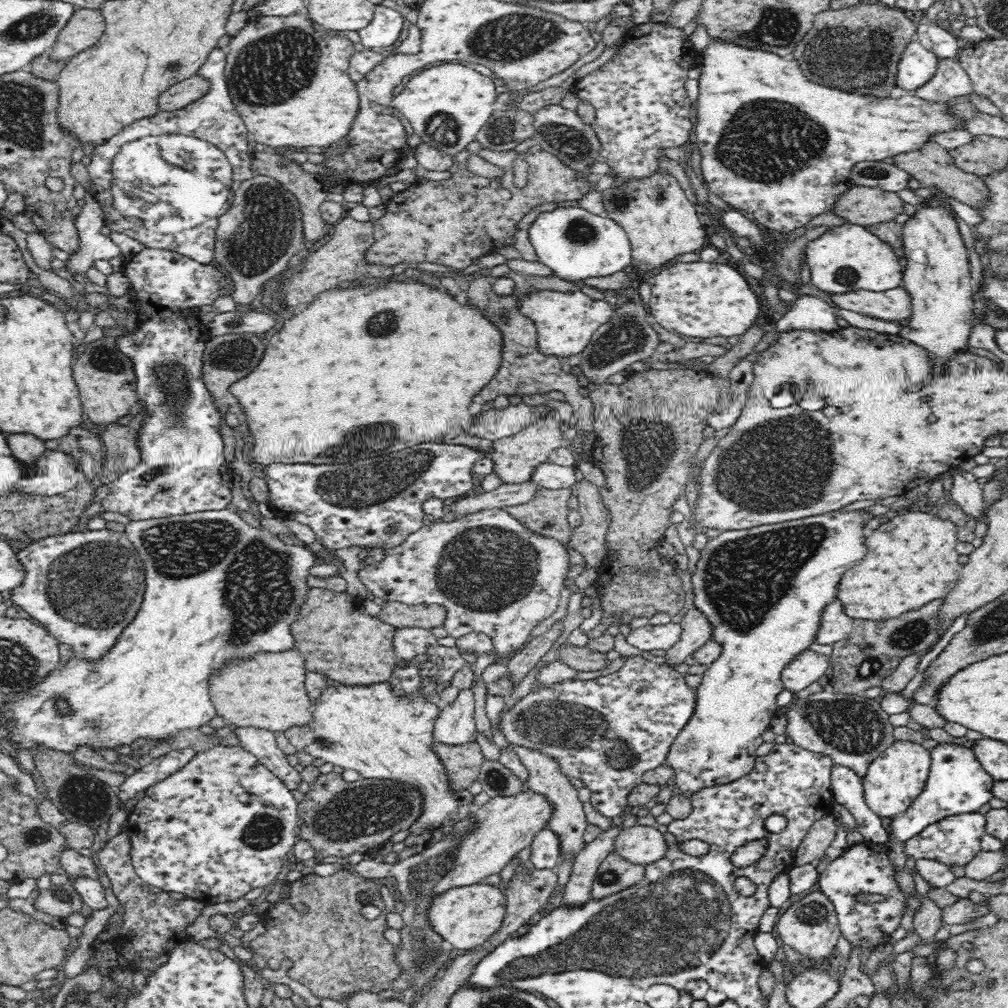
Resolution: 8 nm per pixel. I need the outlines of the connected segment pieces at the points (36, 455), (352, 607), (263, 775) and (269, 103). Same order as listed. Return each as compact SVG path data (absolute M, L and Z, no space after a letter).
M8 434L4 436L4 440L12 459L19 467L21 478L34 478L38 474L40 460L45 454L43 442L27 434Z
M314 588L308 604L302 610L302 618L292 626L292 633L298 641L298 652L306 659L306 668L309 671L326 673L332 680L342 686L374 686L390 682L392 674L400 659L394 648L397 628L380 618L366 613L363 603L347 593L338 593L324 588Z
M216 743L207 747L200 746L199 751L194 752L192 758L189 758L189 761L183 767L180 767L180 770L177 770L162 782L151 786L131 812L127 834L131 836L131 859L135 872L147 884L157 886L166 893L180 892L187 898L200 901L205 905L218 904L218 902L234 902L234 900L240 900L240 898L248 896L248 892L252 892L254 888L271 886L280 877L286 856L297 844L298 833L296 833L296 828L300 828L299 804L298 800L294 798L294 794L292 794L292 789L286 785L284 779L278 777L274 771L268 769L266 765L262 764L258 758L241 745L227 746Z
M306 7L283 17L250 18L246 26L231 37L226 50L223 79L248 134L256 142L276 149L323 147L350 130L359 107L357 88L347 71L352 56L356 54L354 45L338 31L318 30Z

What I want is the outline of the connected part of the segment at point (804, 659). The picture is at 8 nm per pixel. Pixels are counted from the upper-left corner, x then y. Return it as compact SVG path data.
M808 650L782 673L782 681L793 693L806 690L810 684L816 684L829 666L829 656Z

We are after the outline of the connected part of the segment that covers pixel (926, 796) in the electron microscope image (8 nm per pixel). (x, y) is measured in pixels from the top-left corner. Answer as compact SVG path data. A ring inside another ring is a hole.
M942 741L929 749L929 755L931 765L922 792L915 798L909 812L904 814L904 817L892 821L890 825L897 841L907 842L923 832L927 826L937 824L946 818L979 813L980 808L989 804L995 797L996 780L984 769L973 747L964 746L961 742Z

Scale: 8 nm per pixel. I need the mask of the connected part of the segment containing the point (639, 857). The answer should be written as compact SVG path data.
M637 824L625 829L618 838L616 847L616 852L637 864L658 862L673 850L673 846L670 846L658 828Z

